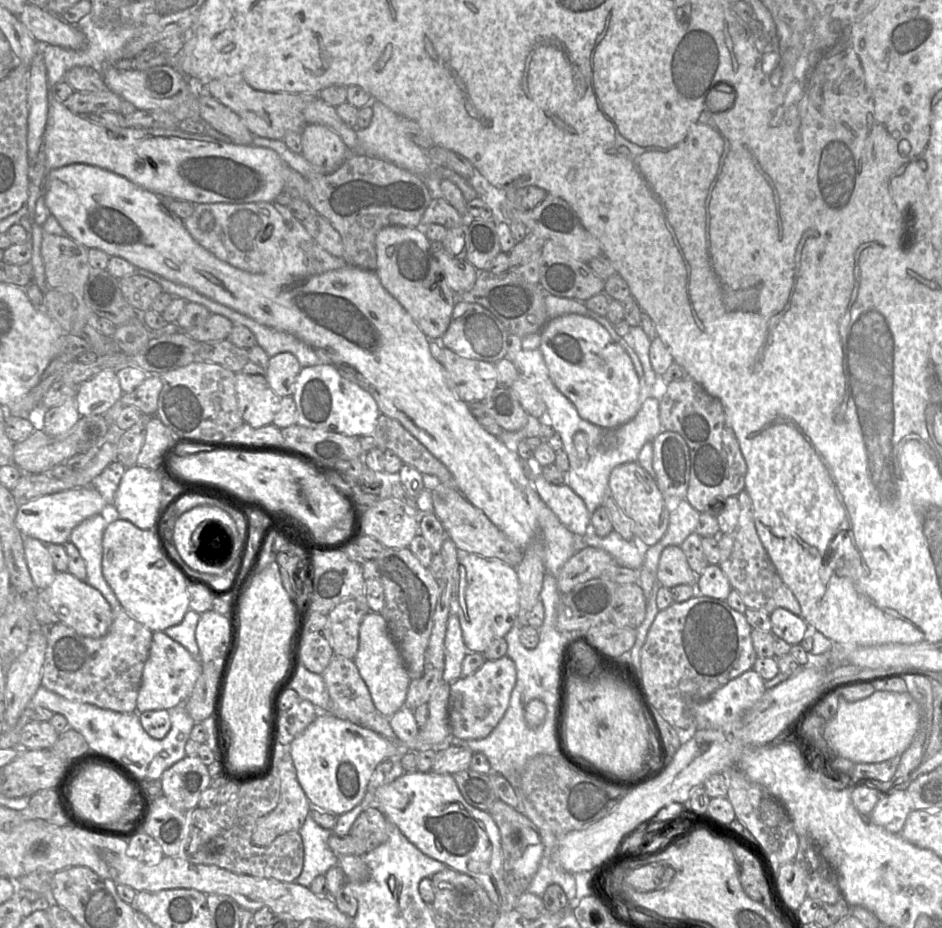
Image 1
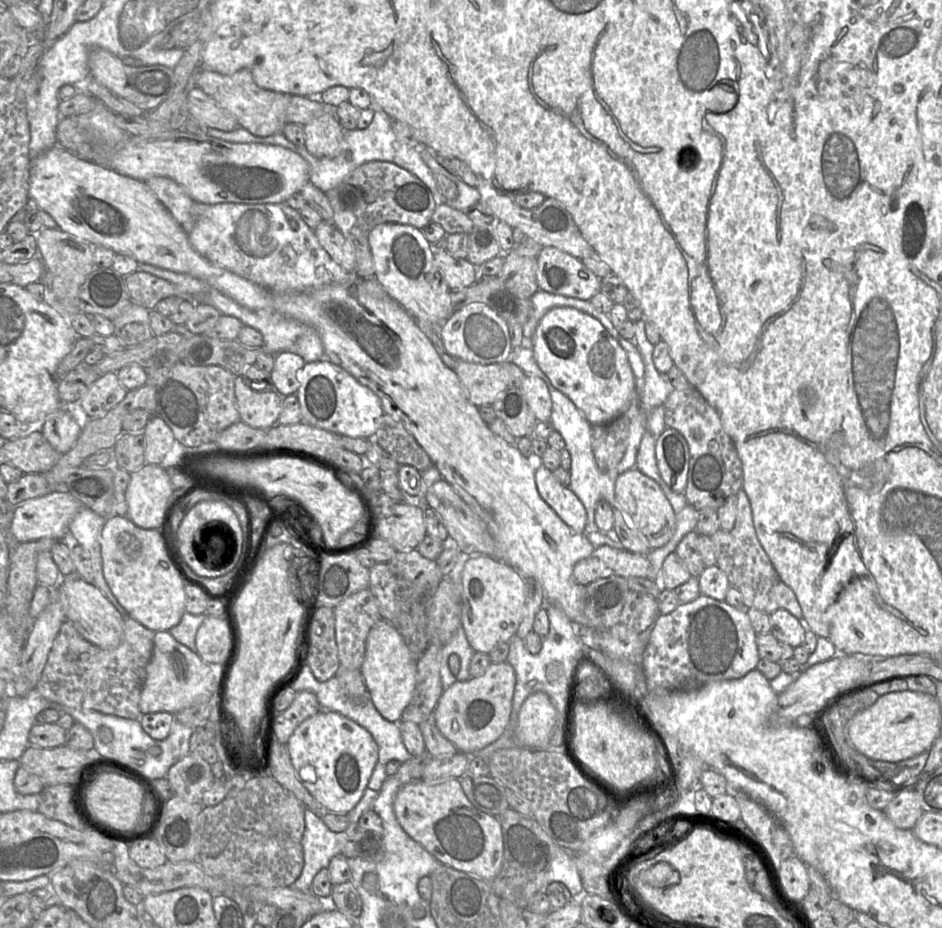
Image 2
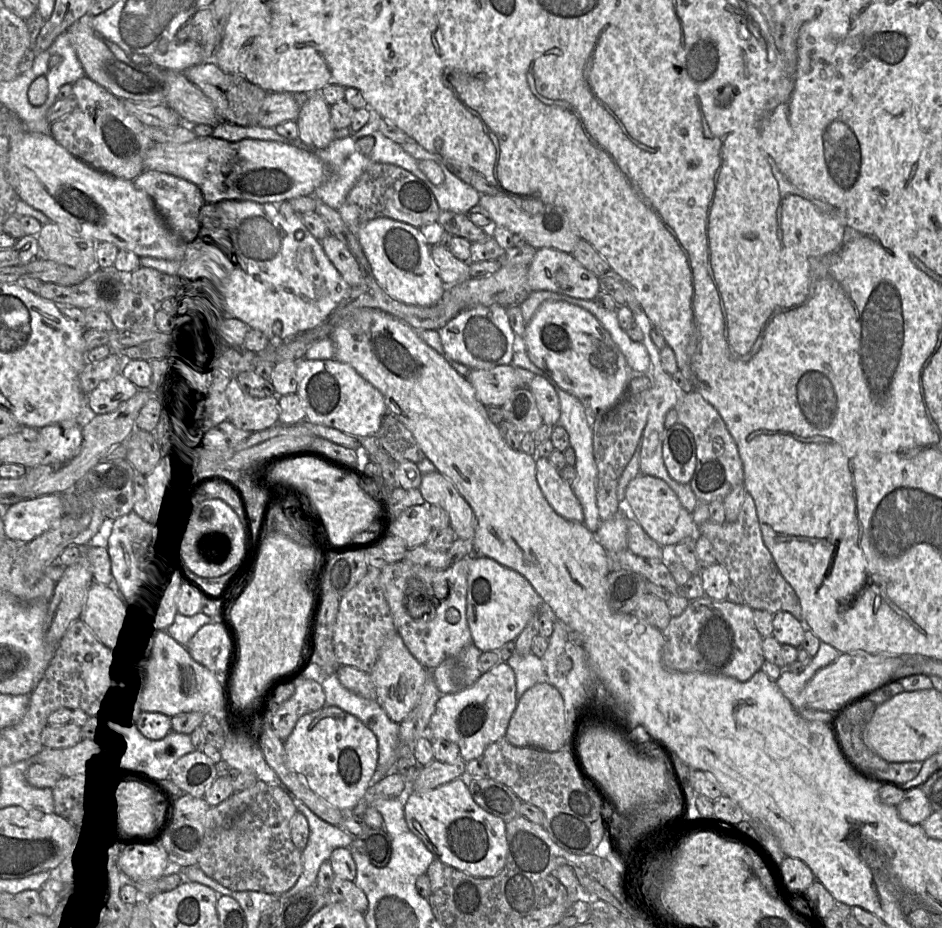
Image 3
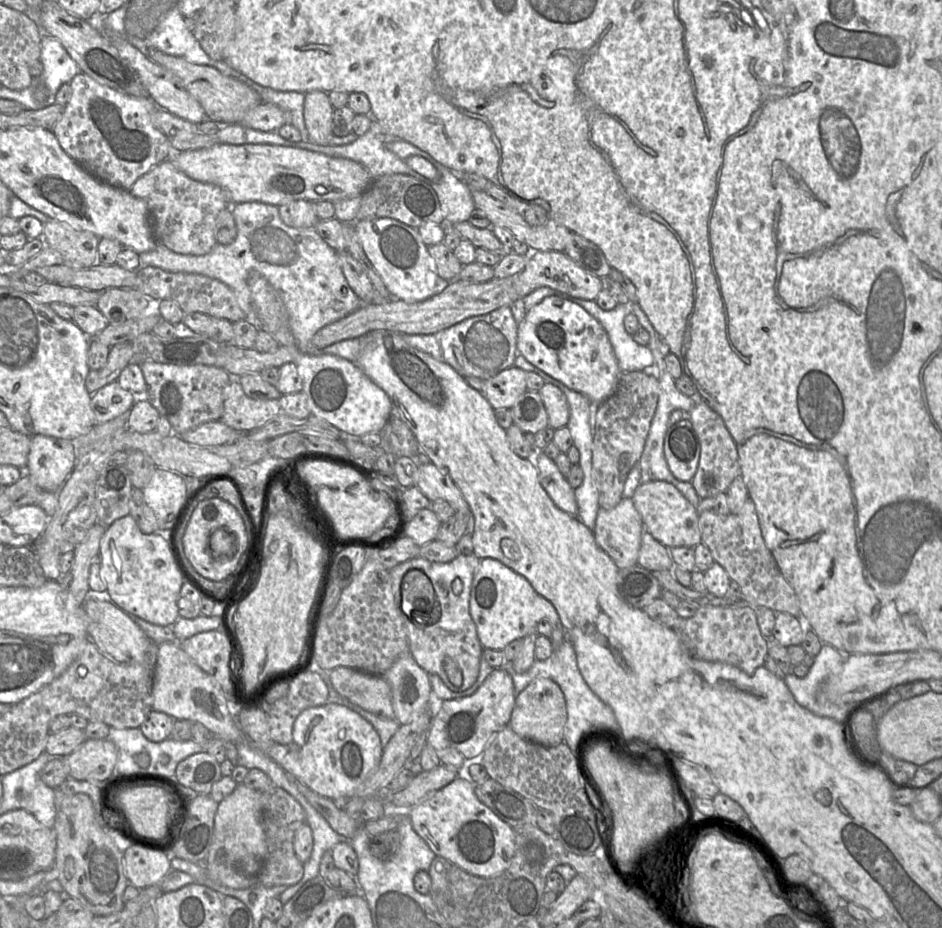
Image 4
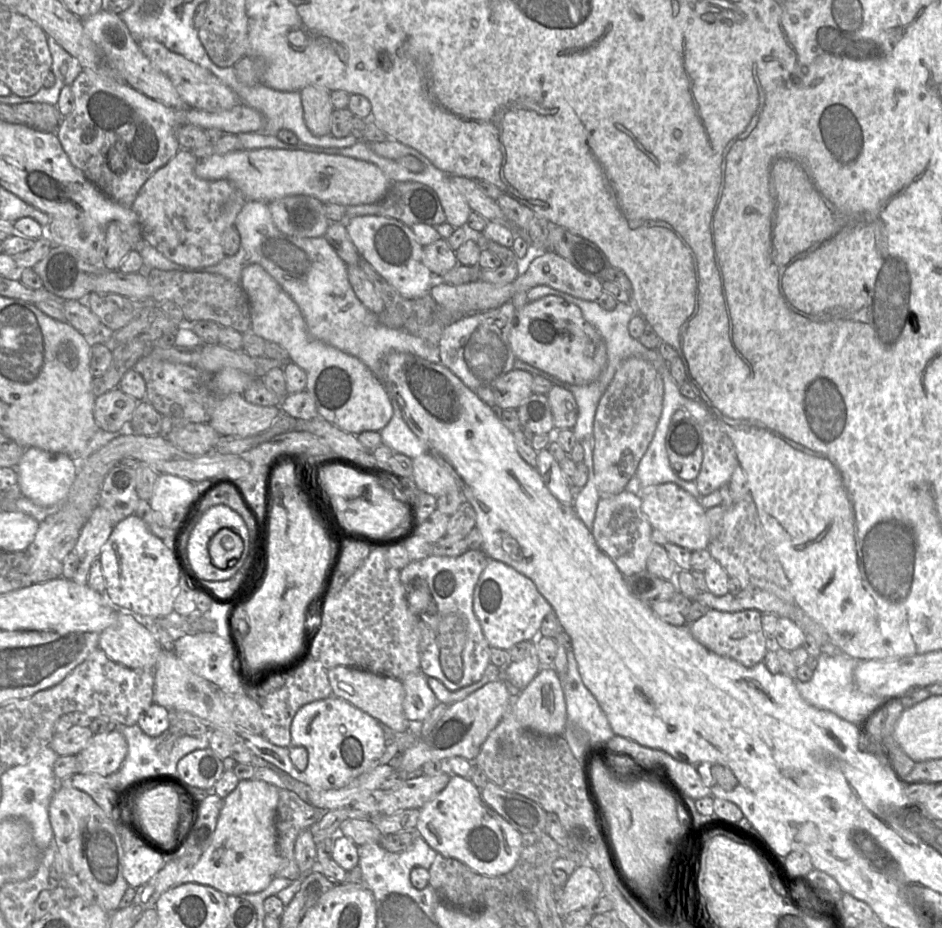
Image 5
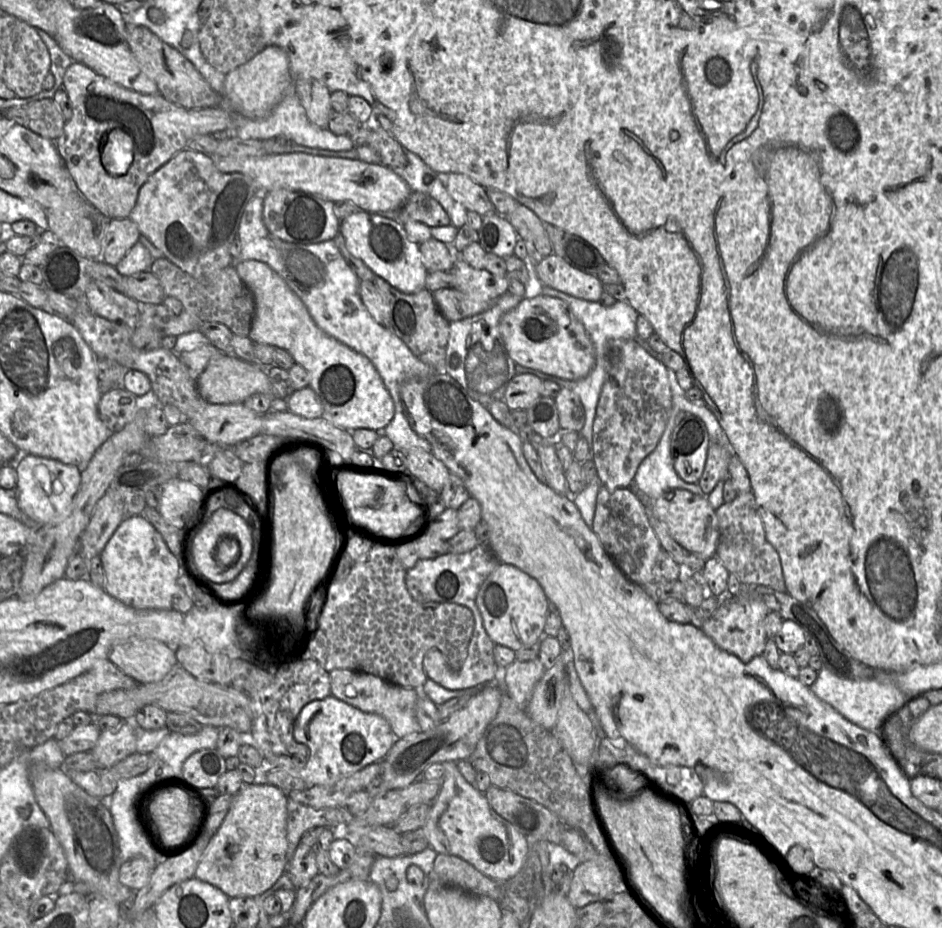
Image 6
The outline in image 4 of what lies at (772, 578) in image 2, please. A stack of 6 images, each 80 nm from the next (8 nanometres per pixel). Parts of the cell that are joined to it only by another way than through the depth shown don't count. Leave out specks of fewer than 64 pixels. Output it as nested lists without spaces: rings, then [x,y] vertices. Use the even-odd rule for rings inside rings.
[[[748,497],[745,500],[744,505],[739,512],[730,513],[727,516],[719,516],[712,509],[705,510],[699,514],[698,523],[701,530],[701,543],[709,548],[714,562],[721,565],[728,573],[730,579],[737,582],[740,586],[742,599],[745,602],[753,607],[769,608],[776,613],[788,613],[798,619],[801,618],[804,621],[804,617],[801,617],[802,613],[799,601],[793,587],[783,577],[772,553],[766,547],[759,525],[755,504],[751,498]]]

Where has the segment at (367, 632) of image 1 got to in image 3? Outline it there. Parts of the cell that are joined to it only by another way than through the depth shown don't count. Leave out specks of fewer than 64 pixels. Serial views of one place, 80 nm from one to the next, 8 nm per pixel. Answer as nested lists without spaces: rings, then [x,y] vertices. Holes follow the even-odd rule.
[[[398,633],[385,640],[369,674],[375,686],[376,701],[392,721],[399,724],[415,707],[422,693],[427,671],[409,652]]]

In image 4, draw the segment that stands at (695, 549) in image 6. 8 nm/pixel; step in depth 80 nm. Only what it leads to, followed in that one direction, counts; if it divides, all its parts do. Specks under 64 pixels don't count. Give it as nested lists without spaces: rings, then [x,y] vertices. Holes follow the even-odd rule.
[[[663,480],[641,483],[631,499],[642,519],[645,531],[667,548],[694,548],[701,543],[699,513],[673,484]]]

